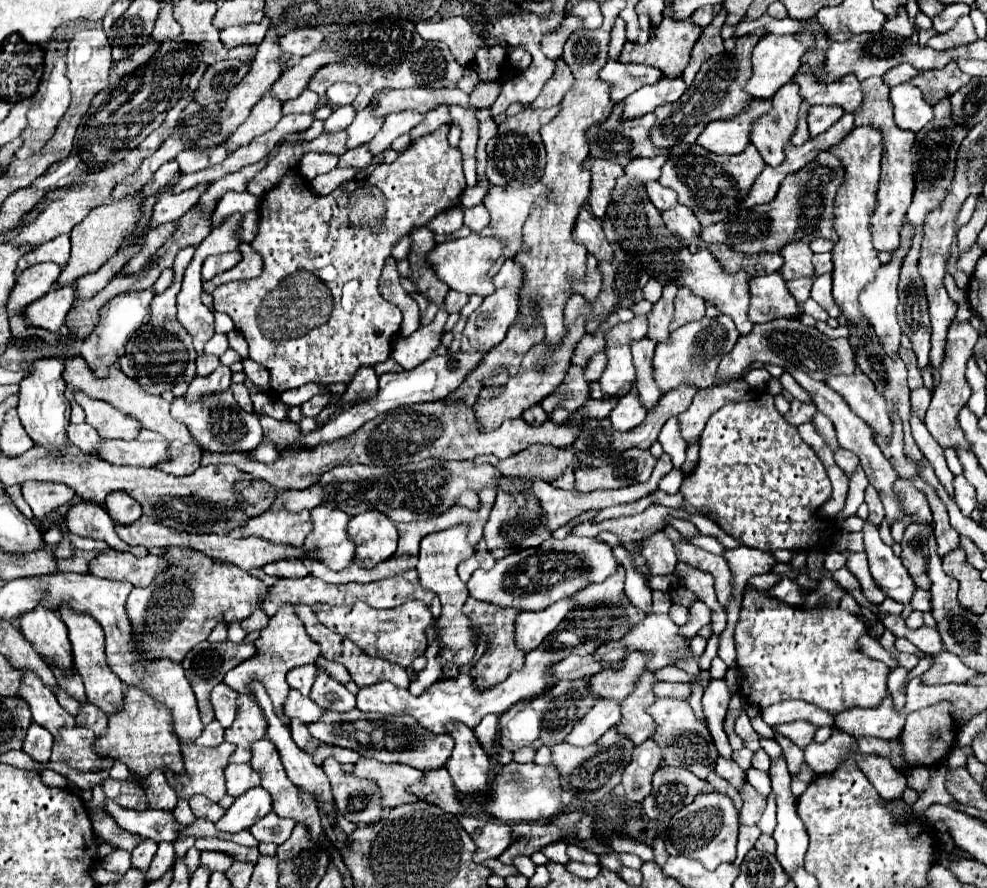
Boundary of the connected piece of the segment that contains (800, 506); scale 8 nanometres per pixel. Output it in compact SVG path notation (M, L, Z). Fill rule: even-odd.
M760 395L758 399L754 401L742 401L742 403L732 403L732 405L726 405L722 407L720 411L716 411L708 423L706 423L706 429L702 431L700 435L700 459L698 459L698 465L694 467L692 473L688 473L680 485L680 493L684 495L684 501L688 503L684 509L692 515L702 515L702 517L712 517L716 519L716 523L734 539L738 539L742 545L746 547L754 547L754 549L760 549L760 551L776 551L776 549L796 549L800 547L800 551L826 551L830 545L832 545L832 537L838 533L836 525L834 523L828 523L822 515L820 515L820 509L822 505L830 499L832 495L832 483L824 471L824 465L822 461L816 457L814 449L810 445L806 445L796 427L790 425L774 407L774 397L772 395Z

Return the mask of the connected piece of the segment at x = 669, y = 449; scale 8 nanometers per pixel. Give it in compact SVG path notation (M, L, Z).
M678 417L668 419L668 423L664 423L660 435L658 435L658 443L662 445L662 449L672 457L674 467L682 467L684 457L686 457L686 441L680 435L680 423Z

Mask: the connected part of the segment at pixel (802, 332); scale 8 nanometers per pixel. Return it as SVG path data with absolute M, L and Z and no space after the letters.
M774 319L770 323L756 325L748 335L740 335L734 349L722 358L716 376L721 384L735 381L736 376L741 377L742 369L754 363L754 359L760 363L808 371L816 381L826 381L832 375L852 375L856 371L854 349L848 339L830 339L816 327L806 327L798 319Z

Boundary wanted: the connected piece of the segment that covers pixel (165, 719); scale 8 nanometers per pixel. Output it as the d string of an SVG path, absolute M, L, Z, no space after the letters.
M128 687L124 697L124 707L120 713L108 717L108 735L96 739L96 751L102 757L112 757L122 761L132 777L144 779L154 769L160 771L174 771L184 773L182 753L180 753L180 741L172 735L172 717L160 703L156 703L152 697L144 695L138 687Z

